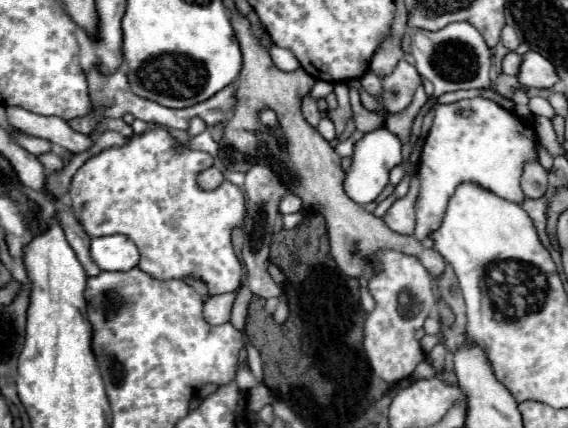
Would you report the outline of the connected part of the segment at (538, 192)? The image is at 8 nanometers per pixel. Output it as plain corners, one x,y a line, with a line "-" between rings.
529,162
525,166
521,188
527,198
541,198
547,192
547,172
539,166
539,162

